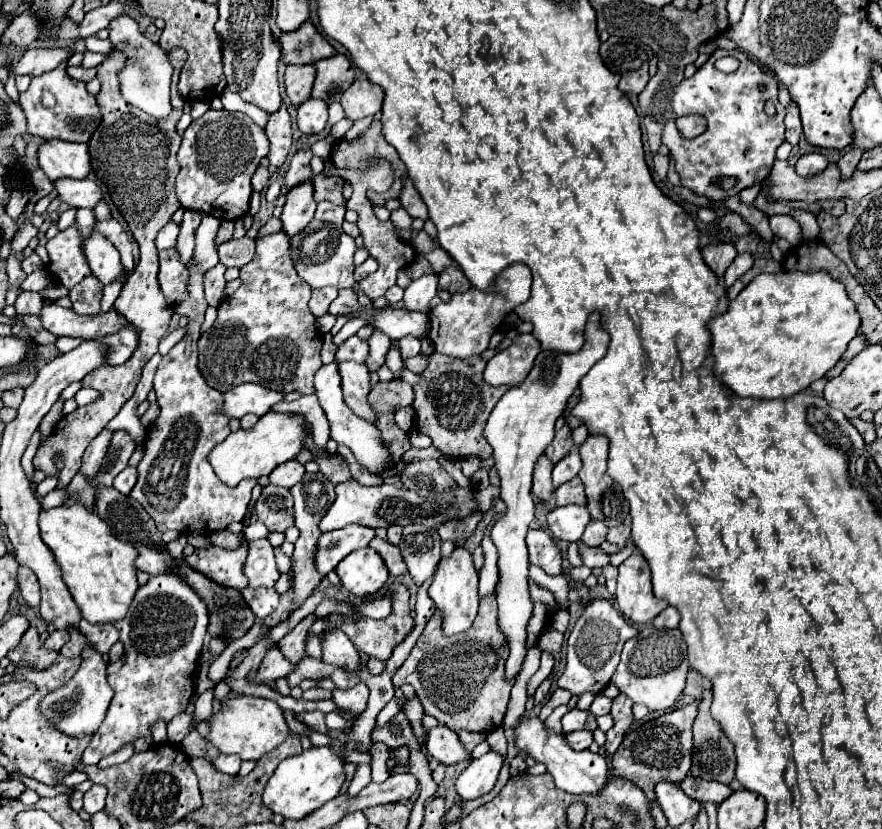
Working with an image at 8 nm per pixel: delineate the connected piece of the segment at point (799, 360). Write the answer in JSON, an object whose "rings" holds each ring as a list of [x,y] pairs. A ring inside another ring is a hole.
{"rings":[[[826,271],[760,275],[730,301],[722,317],[710,321],[714,373],[738,397],[788,399],[824,377],[858,329],[856,305],[846,297],[844,285]]]}

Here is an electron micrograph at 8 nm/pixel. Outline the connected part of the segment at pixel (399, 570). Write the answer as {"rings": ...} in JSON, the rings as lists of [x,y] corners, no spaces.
{"rings":[[[376,537],[376,539],[370,543],[370,547],[380,553],[380,557],[384,559],[384,563],[386,563],[390,575],[404,575],[404,573],[408,573],[408,569],[406,569],[406,565],[404,565],[404,559],[402,559],[402,555],[400,555],[400,549],[398,549],[396,545],[392,545],[392,543],[388,543],[388,541]]]}

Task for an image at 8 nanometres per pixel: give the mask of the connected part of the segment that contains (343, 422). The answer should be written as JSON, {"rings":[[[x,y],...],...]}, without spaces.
{"rings":[[[328,363],[328,365],[322,365],[320,371],[316,373],[314,377],[314,387],[316,387],[316,397],[330,421],[330,437],[334,441],[338,441],[340,445],[346,445],[350,447],[350,451],[354,453],[356,461],[366,467],[370,473],[374,475],[382,475],[384,471],[390,471],[394,467],[394,461],[392,461],[392,453],[388,451],[388,447],[384,445],[382,441],[382,435],[380,431],[376,429],[376,425],[356,417],[348,405],[344,403],[344,397],[342,397],[342,389],[340,389],[340,373],[338,373],[338,363]]]}

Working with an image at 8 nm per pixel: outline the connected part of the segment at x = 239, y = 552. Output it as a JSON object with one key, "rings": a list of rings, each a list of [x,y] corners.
{"rings":[[[242,537],[238,549],[222,549],[216,545],[208,545],[204,549],[196,549],[190,557],[186,557],[186,563],[220,585],[244,589],[248,587],[248,579],[244,575],[246,555],[248,541]]]}

